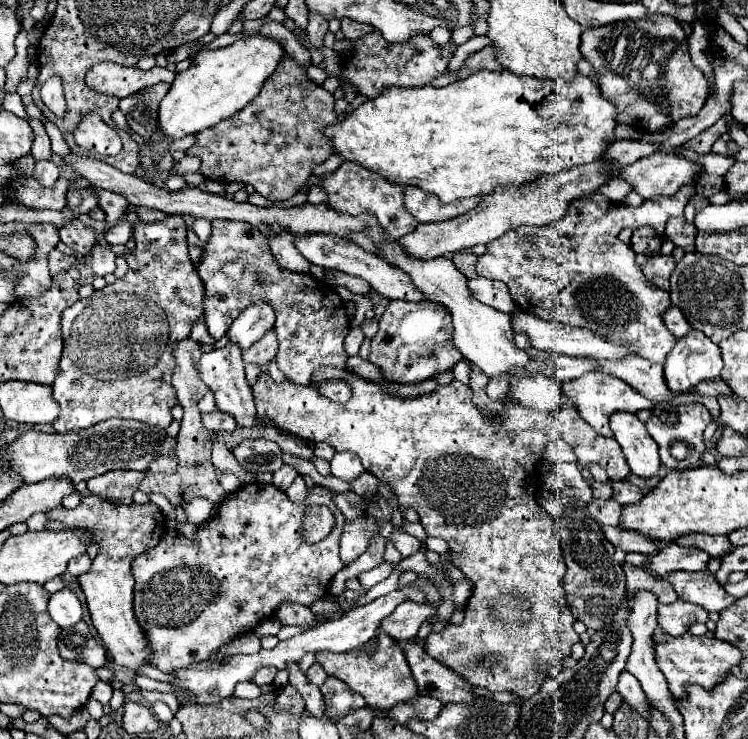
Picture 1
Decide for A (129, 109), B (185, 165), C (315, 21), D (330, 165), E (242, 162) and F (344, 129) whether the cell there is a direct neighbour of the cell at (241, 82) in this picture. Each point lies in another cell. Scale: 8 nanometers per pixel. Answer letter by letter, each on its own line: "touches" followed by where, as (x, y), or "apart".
A: touches (156, 113)
B: apart
C: apart
D: apart
E: touches (247, 103)
F: apart

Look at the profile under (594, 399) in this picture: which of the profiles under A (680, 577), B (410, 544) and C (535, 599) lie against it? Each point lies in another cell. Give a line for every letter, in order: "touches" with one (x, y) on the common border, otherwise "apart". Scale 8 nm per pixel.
A: apart
B: apart
C: touches (583, 418)

